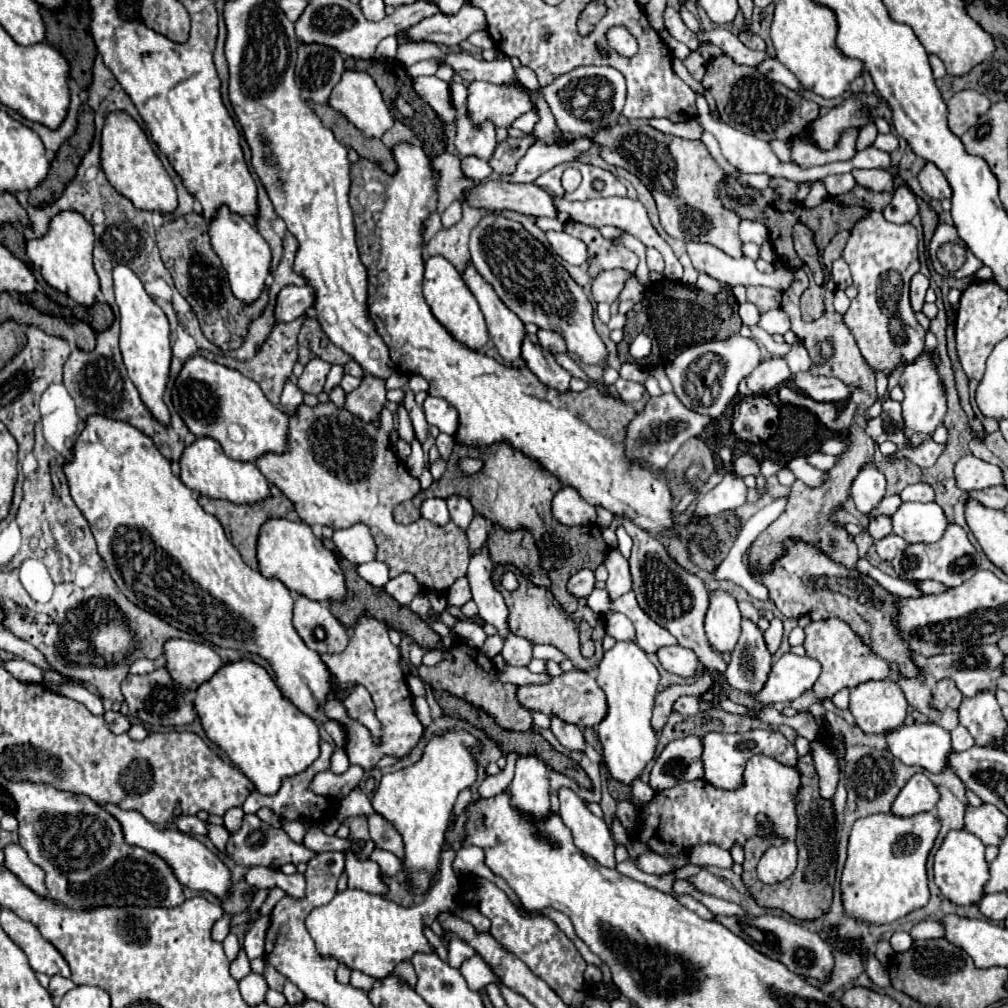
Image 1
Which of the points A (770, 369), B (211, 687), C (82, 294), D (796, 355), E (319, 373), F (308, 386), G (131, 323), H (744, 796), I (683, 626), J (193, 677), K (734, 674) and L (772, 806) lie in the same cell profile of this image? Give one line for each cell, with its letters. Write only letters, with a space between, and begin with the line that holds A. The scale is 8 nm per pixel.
A
B
C
D
E F
G
H L
I
J
K

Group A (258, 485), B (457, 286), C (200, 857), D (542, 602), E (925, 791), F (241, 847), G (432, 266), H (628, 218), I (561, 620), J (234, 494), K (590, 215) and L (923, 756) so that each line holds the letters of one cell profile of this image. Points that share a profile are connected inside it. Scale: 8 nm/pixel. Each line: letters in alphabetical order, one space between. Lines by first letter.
A J
B G
C
D I
E
F
H K
L

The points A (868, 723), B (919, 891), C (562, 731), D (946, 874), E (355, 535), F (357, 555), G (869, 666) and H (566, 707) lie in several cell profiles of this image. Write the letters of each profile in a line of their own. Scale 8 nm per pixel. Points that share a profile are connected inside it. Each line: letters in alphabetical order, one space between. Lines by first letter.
A
B
C
D
E F
G
H

